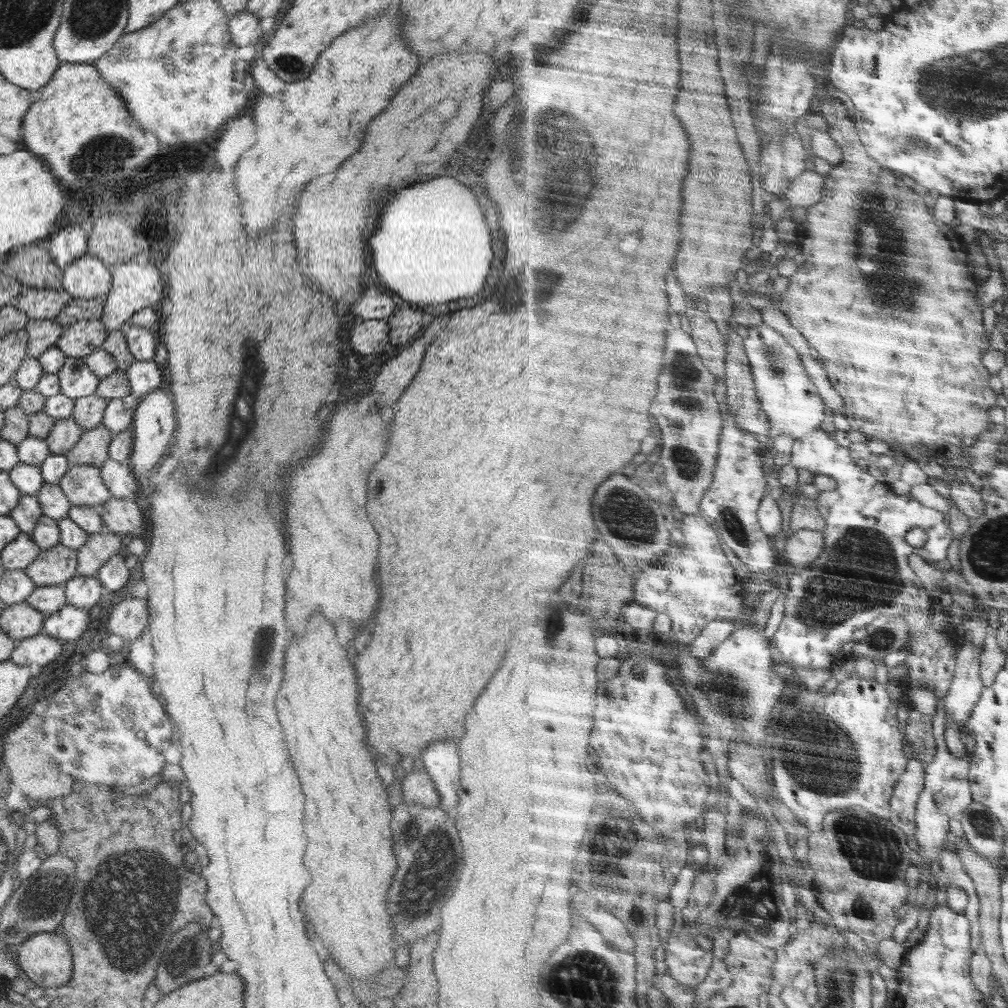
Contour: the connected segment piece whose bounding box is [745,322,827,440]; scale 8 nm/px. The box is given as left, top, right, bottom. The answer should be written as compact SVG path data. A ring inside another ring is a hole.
M764 322L745 330L745 347L751 360L762 406L769 414L772 436L779 434L794 435L797 440L816 433L826 420L827 402L818 392L818 386L805 367L800 352L778 332Z

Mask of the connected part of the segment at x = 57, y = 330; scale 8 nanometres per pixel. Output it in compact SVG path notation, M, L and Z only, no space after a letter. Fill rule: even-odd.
M30 319L24 330L27 332L27 356L37 359L45 350L55 346L65 329L54 323L54 319Z

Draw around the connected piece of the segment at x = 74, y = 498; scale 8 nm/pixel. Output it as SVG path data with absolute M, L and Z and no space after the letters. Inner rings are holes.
M70 464L59 482L71 505L97 508L108 502L112 494L104 484L100 469L82 464Z

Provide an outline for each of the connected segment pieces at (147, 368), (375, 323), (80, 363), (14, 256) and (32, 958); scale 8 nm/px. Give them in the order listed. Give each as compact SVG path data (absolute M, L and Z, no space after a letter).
M140 360L132 363L125 372L131 394L141 398L154 392L162 382L161 370L153 360Z
M363 320L349 330L350 348L364 356L382 352L390 344L388 329L385 320Z
M67 357L57 373L60 393L78 399L95 394L100 379L88 369L85 360Z
M15 246L5 256L11 274L25 288L58 290L61 286L61 269L49 252L38 246Z
M42 929L15 947L17 964L36 985L56 992L72 976L73 956L66 938Z

